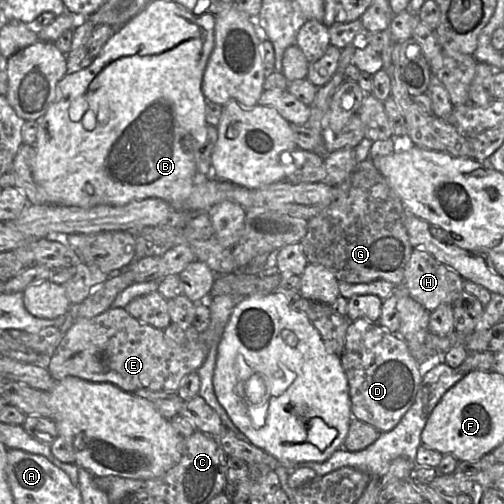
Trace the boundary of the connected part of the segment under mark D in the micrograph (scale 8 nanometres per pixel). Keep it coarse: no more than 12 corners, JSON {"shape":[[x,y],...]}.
{"shape":[[378,322],[347,328],[352,418],[392,430],[423,378]]}

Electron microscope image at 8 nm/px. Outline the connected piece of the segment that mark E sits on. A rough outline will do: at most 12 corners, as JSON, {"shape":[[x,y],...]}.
{"shape":[[247,296],[210,297],[196,344],[111,306],[77,319],[47,370],[134,393],[175,391]]}

